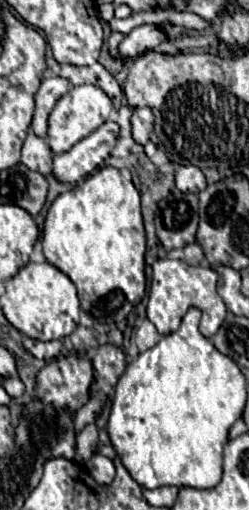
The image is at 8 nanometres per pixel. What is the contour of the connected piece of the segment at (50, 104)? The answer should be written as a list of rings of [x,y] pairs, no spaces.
[[[52,76],[42,80],[38,92],[36,92],[36,108],[34,108],[34,118],[32,118],[32,130],[36,136],[46,138],[46,130],[48,130],[48,116],[54,108],[54,104],[58,102],[60,96],[66,94],[70,82],[62,80],[60,76]]]

